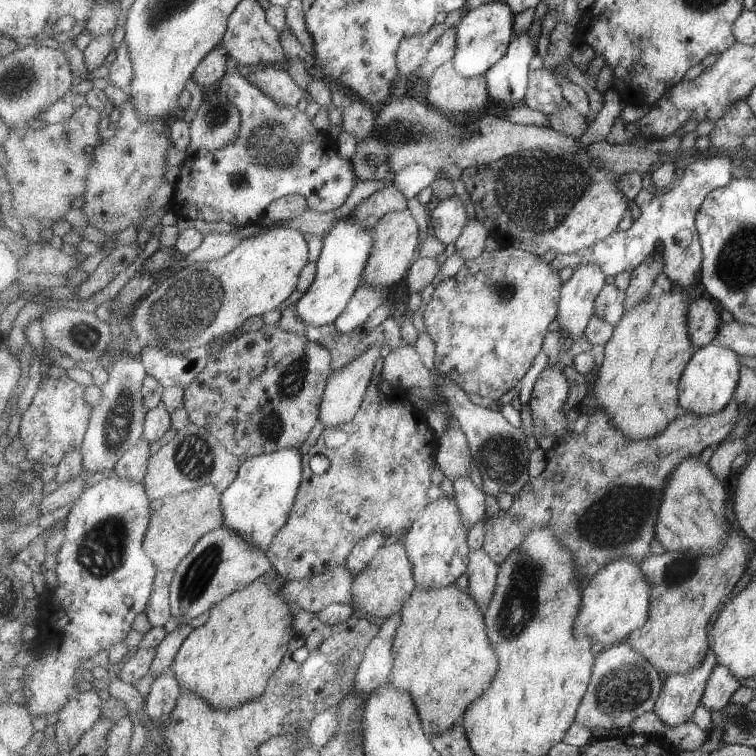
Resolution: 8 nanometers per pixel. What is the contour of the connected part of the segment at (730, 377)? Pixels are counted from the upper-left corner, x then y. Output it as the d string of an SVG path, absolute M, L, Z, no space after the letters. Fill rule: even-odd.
M715 343L700 348L686 366L680 380L678 401L682 411L698 415L720 413L733 399L740 382L741 367L737 353Z

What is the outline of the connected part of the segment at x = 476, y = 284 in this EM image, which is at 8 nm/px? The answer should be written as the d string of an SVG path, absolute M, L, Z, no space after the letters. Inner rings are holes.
M499 246L498 249L492 252L487 250L487 252L481 254L479 258L475 258L475 260L466 261L463 270L461 270L457 276L447 278L443 280L439 286L435 286L435 292L432 294L432 298L423 313L426 333L435 340L435 364L437 364L439 372L451 378L468 394L478 394L486 403L489 402L490 404L497 405L497 400L499 400L503 394L507 394L507 392L513 390L513 388L518 389L525 375L533 368L537 356L543 353L543 340L545 340L545 336L547 336L545 332L549 330L551 322L557 318L558 304L561 300L563 285L561 278L559 278L559 272L549 263L543 262L543 260L539 258L539 255L515 247Z

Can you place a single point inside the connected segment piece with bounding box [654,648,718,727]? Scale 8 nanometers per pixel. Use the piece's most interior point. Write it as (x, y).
(681, 696)

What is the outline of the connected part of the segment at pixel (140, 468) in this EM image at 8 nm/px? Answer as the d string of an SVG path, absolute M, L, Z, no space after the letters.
M141 438L130 451L125 452L123 458L117 462L113 473L121 478L144 482L147 466L149 466L149 460L152 457L149 453L150 449L151 442Z

